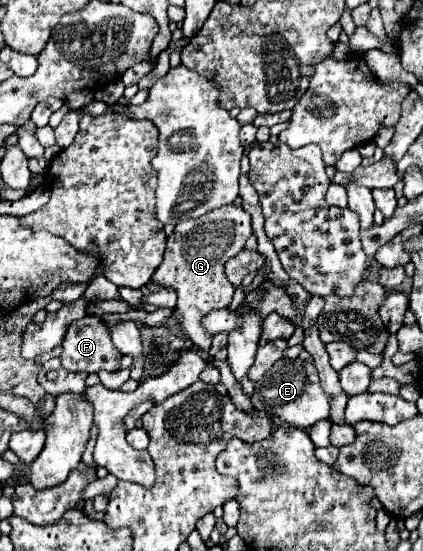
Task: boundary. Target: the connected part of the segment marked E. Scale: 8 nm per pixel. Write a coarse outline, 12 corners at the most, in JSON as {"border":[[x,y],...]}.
{"border":[[302,359],[276,361],[250,401],[308,429],[328,419],[318,373]]}

